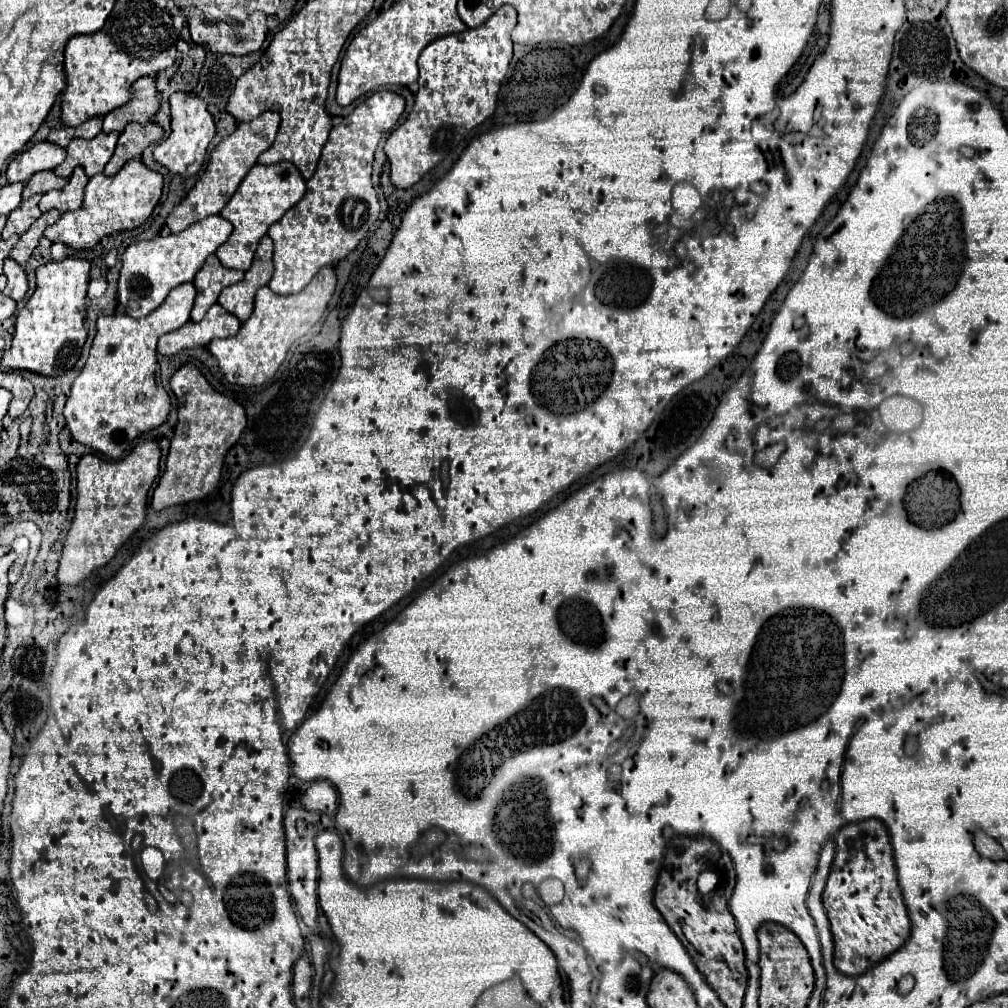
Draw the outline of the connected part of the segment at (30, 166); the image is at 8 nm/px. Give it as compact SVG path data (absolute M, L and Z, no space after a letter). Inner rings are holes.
M38 142L32 148L20 152L8 164L6 178L8 182L28 182L36 172L54 170L64 158L66 158L64 148L50 142Z

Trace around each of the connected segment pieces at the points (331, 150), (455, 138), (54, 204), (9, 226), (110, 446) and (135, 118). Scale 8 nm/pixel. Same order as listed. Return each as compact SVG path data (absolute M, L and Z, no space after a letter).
M380 90L358 104L344 124L330 130L318 168L306 182L304 198L268 230L268 236L274 240L274 276L268 284L270 290L276 294L300 292L320 268L334 266L350 254L378 220L380 204L370 182L374 150L380 138L396 126L402 112L404 98L396 92Z
M502 6L482 26L442 36L422 50L418 60L420 90L416 92L414 108L384 146L390 162L390 180L396 188L414 186L442 160L442 150L446 146L458 144L474 126L494 114L498 90L512 60L510 34L514 26L516 10L512 6Z
M76 168L74 174L70 176L68 184L62 190L50 190L42 196L40 200L40 210L48 212L52 208L60 212L76 210L82 206L82 196L84 196L84 186L88 182L88 176L84 174L82 168Z
M40 194L24 200L14 212L10 212L4 232L2 232L4 240L8 240L12 234L24 234L32 226L32 222L42 214L38 210L38 200L40 200Z
M192 282L176 286L168 298L146 318L100 316L90 356L64 406L66 426L76 442L86 444L110 458L120 458L134 438L160 426L170 412L170 396L160 382L156 342L162 334L190 320L196 288Z
M144 76L138 78L132 86L132 98L128 104L108 112L104 116L104 134L110 132L122 132L128 122L138 122L138 124L148 124L154 120L154 114L160 108L160 94L156 90L156 84L152 78Z

